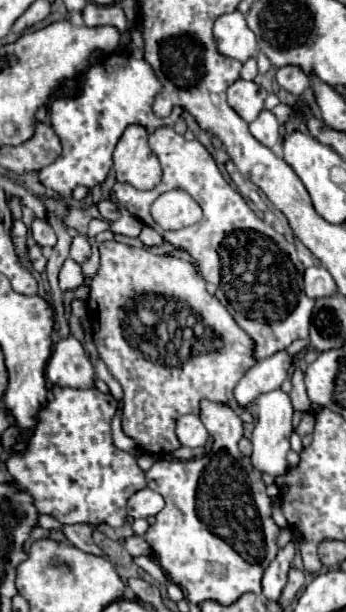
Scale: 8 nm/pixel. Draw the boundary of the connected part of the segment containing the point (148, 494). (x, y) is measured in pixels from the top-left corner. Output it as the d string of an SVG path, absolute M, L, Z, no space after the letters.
M142 489L128 499L128 515L132 515L134 519L138 517L146 519L150 515L156 515L162 511L162 507L164 507L162 495L152 489Z

